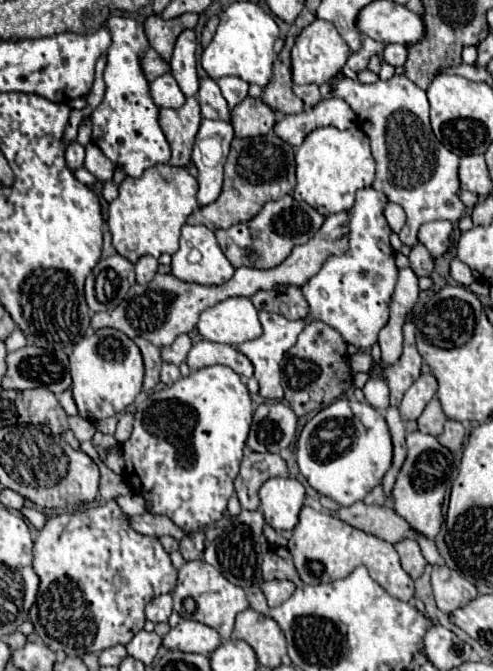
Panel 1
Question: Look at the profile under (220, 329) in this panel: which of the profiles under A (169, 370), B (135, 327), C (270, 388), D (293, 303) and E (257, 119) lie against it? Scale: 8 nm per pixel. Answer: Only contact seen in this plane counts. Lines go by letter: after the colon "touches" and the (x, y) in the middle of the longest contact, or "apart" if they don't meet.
A: apart
B: touches (204, 310)
C: touches (259, 335)
D: touches (253, 305)
E: apart

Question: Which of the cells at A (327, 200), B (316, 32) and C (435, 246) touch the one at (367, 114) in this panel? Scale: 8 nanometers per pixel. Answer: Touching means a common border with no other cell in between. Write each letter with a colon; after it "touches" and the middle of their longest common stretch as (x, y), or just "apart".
A: touches (370, 151)
B: touches (331, 79)
C: touches (431, 220)

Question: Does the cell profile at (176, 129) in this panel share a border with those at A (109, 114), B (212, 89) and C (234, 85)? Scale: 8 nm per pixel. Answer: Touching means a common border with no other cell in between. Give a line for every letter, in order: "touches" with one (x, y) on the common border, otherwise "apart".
A: touches (164, 134)
B: touches (199, 106)
C: apart

